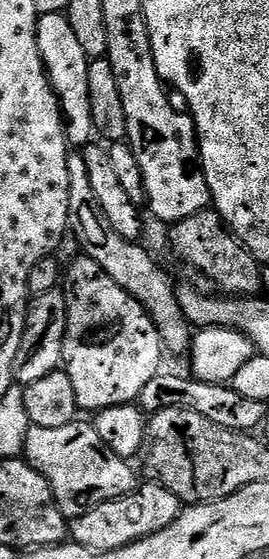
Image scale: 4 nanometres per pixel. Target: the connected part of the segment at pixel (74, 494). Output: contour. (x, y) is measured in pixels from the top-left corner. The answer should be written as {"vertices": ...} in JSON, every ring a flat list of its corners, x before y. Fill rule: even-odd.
{"vertices":[[83,421,70,422,65,424,65,428,32,426,23,445,25,460,34,470,41,472,41,476,45,476,55,503,68,520,85,516,85,512,97,504,134,493,139,484,131,466,133,464,117,456,117,452,101,440,90,421]]}

